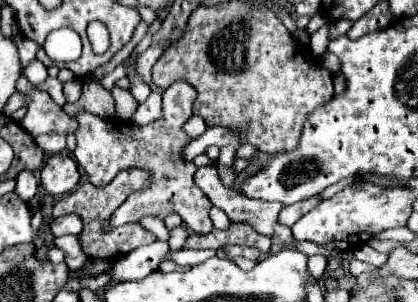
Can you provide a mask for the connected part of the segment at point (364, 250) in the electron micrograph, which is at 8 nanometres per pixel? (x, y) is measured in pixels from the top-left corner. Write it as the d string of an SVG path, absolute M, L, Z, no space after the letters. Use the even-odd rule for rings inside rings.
M366 244L357 247L357 249L353 251L353 254L357 260L372 264L376 267L382 266L387 261L386 255L373 250Z

